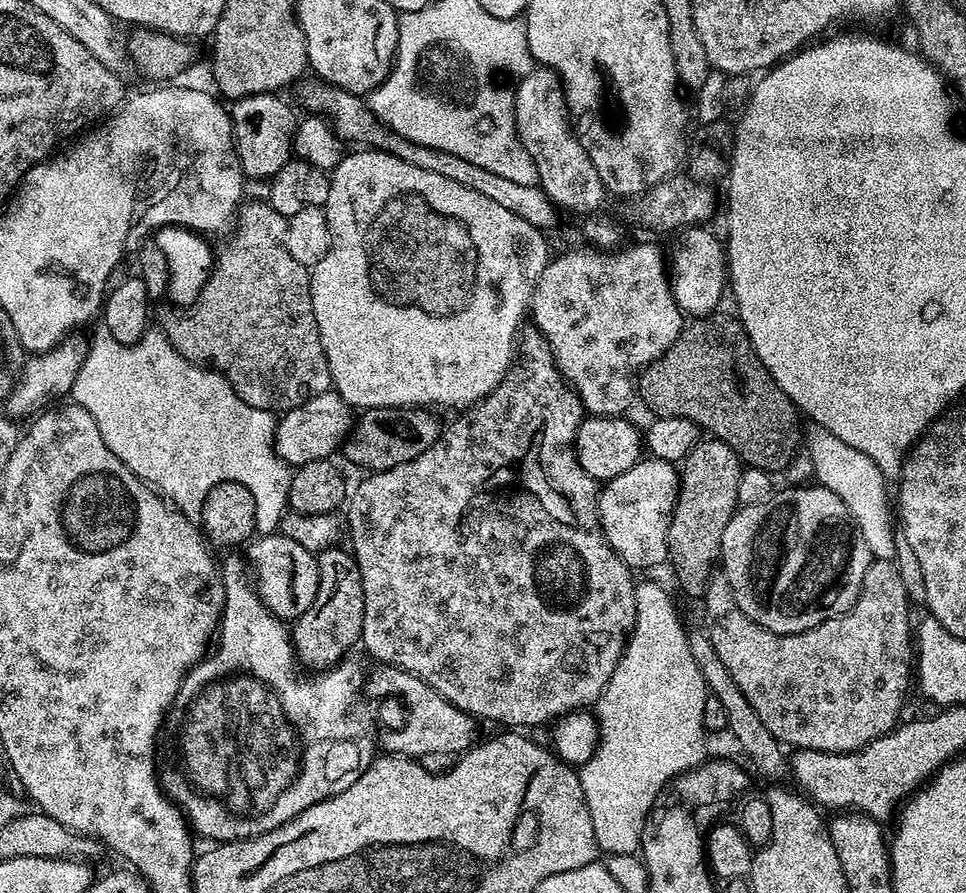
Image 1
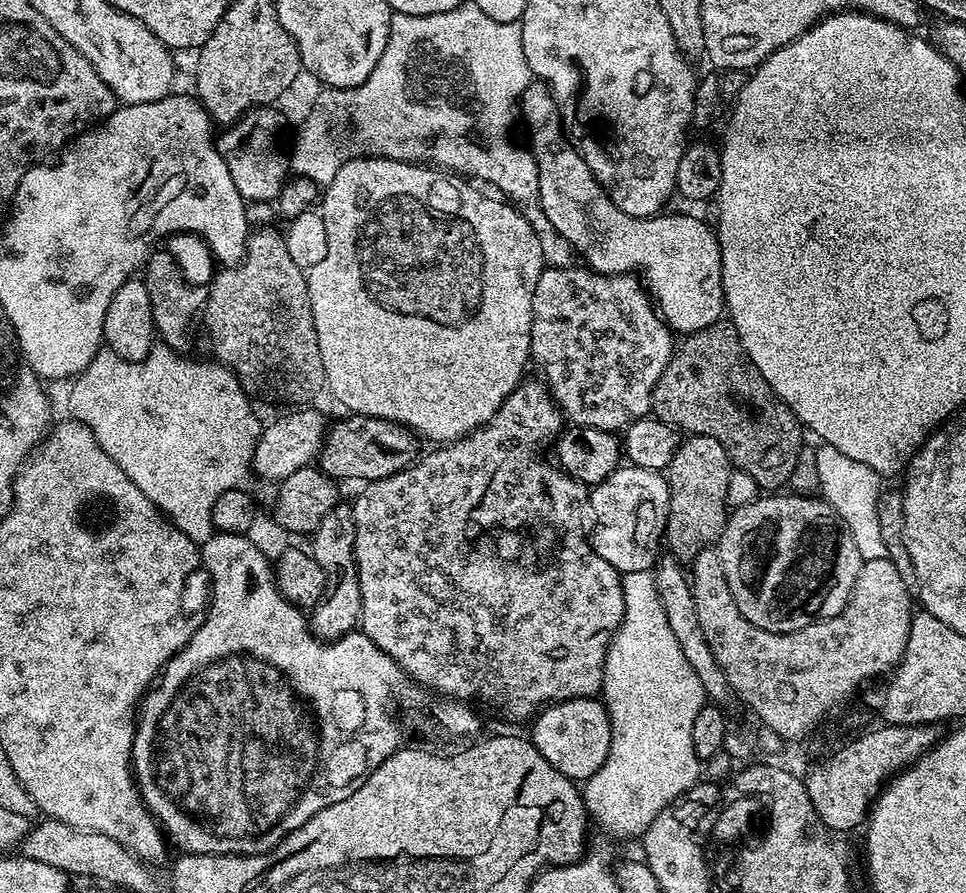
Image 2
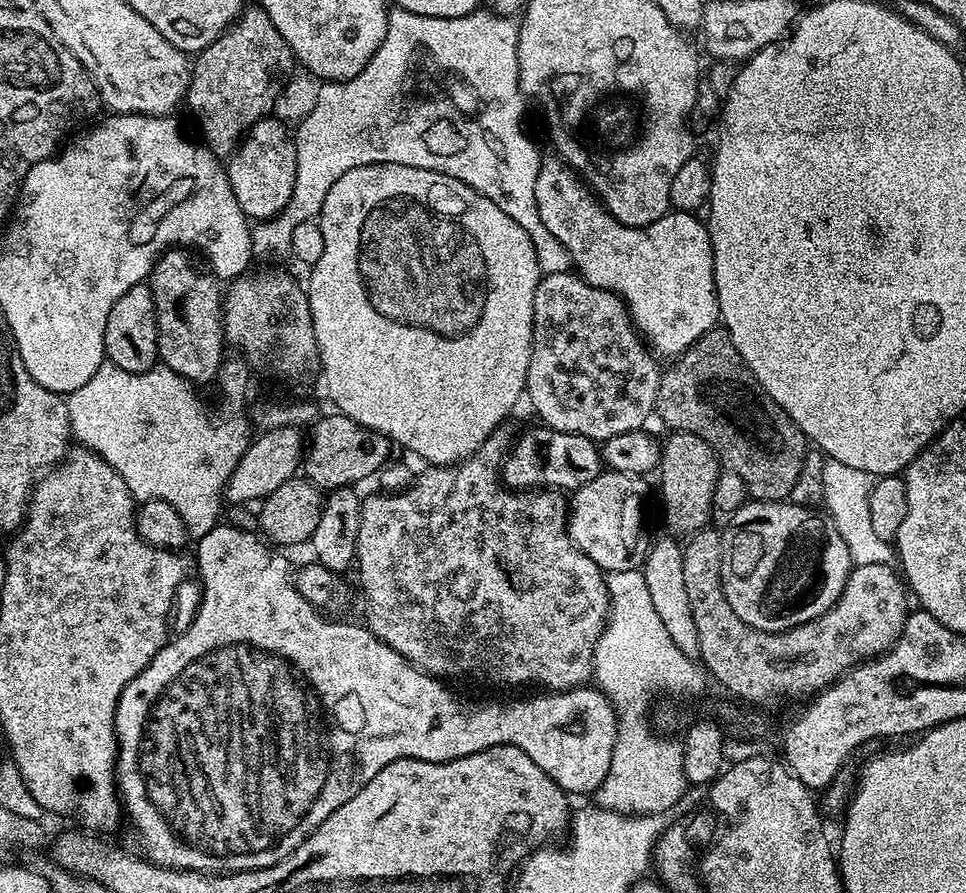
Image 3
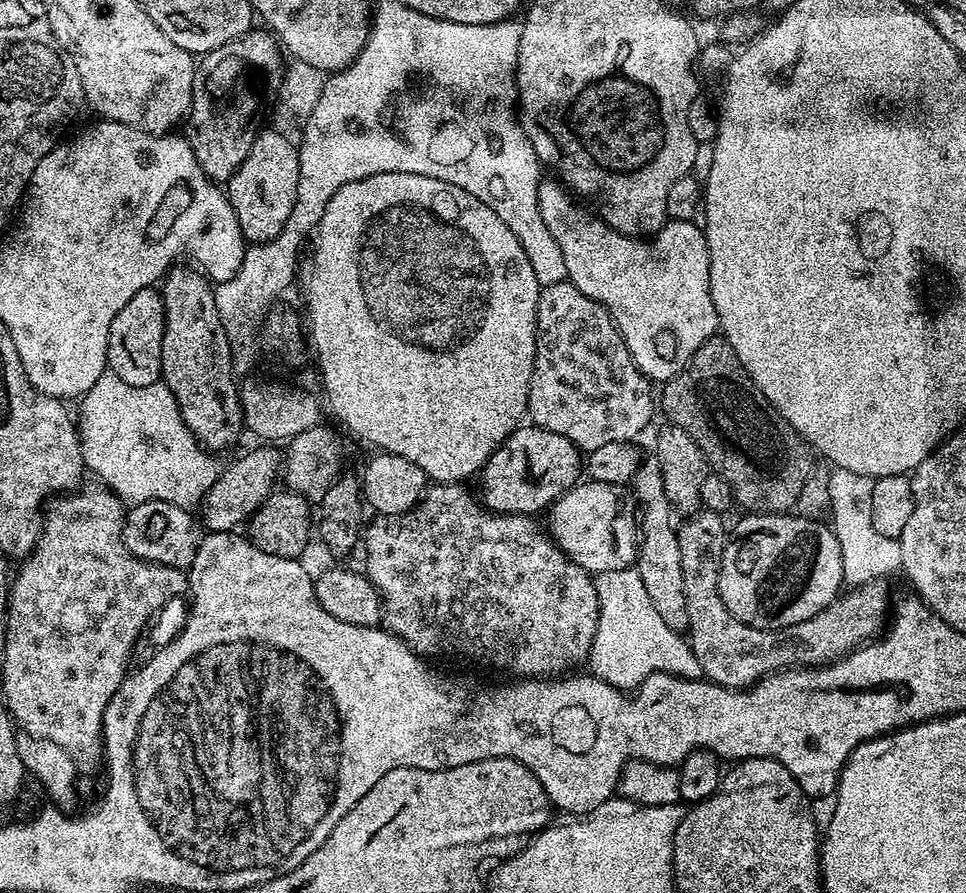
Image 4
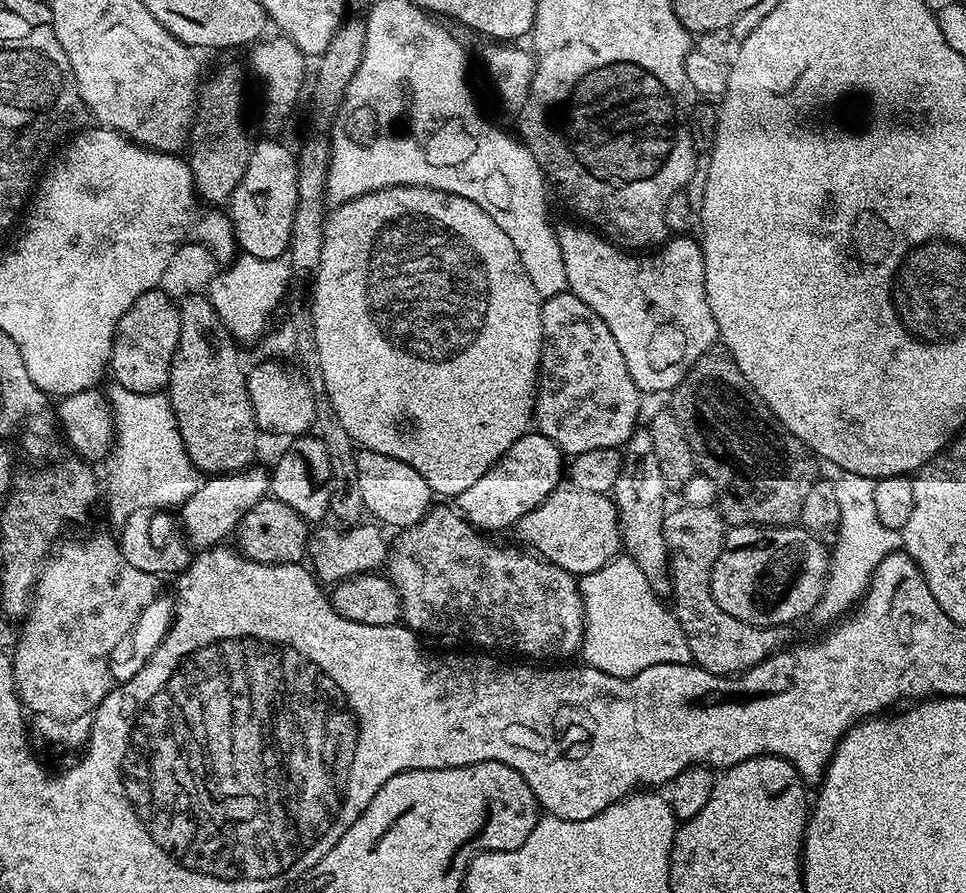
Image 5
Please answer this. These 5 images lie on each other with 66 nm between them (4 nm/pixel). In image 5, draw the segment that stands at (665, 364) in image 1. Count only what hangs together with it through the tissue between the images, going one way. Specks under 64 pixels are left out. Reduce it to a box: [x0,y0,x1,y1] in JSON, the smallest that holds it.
[670,354,818,526]

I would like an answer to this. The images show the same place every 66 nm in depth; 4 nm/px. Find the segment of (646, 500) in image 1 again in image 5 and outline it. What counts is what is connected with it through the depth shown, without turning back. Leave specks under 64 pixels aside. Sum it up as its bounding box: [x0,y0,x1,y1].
[514,486,622,578]

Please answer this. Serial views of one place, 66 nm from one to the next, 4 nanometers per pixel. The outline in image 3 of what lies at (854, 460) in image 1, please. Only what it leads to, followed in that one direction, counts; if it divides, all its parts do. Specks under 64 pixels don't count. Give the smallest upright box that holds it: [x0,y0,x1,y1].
[822,459,894,565]

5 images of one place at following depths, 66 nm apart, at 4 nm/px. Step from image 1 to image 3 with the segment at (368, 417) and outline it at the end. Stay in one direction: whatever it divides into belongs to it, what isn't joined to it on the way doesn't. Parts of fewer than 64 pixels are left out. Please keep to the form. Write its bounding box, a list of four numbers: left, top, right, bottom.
[302,415,390,490]

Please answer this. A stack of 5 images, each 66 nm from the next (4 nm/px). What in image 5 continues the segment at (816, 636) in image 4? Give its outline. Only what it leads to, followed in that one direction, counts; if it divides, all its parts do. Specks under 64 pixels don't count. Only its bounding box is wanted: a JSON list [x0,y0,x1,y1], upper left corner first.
[664,503,793,676]

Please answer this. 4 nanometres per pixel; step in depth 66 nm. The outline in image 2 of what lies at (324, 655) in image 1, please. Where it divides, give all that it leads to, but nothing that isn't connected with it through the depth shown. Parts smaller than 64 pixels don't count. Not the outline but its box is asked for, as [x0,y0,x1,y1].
[309,502,361,642]

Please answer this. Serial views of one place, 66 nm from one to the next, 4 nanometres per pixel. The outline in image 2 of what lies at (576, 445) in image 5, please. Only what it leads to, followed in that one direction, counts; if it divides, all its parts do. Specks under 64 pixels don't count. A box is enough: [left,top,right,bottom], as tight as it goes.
[530,266,674,433]

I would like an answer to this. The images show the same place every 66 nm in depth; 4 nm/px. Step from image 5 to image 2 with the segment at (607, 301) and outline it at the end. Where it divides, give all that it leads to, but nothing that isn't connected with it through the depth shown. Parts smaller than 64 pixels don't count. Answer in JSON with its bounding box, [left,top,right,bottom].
[518,82,726,334]

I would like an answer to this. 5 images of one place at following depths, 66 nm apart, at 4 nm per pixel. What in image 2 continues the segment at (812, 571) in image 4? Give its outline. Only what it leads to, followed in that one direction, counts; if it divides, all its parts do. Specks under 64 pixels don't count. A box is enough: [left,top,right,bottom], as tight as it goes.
[718,494,862,632]

